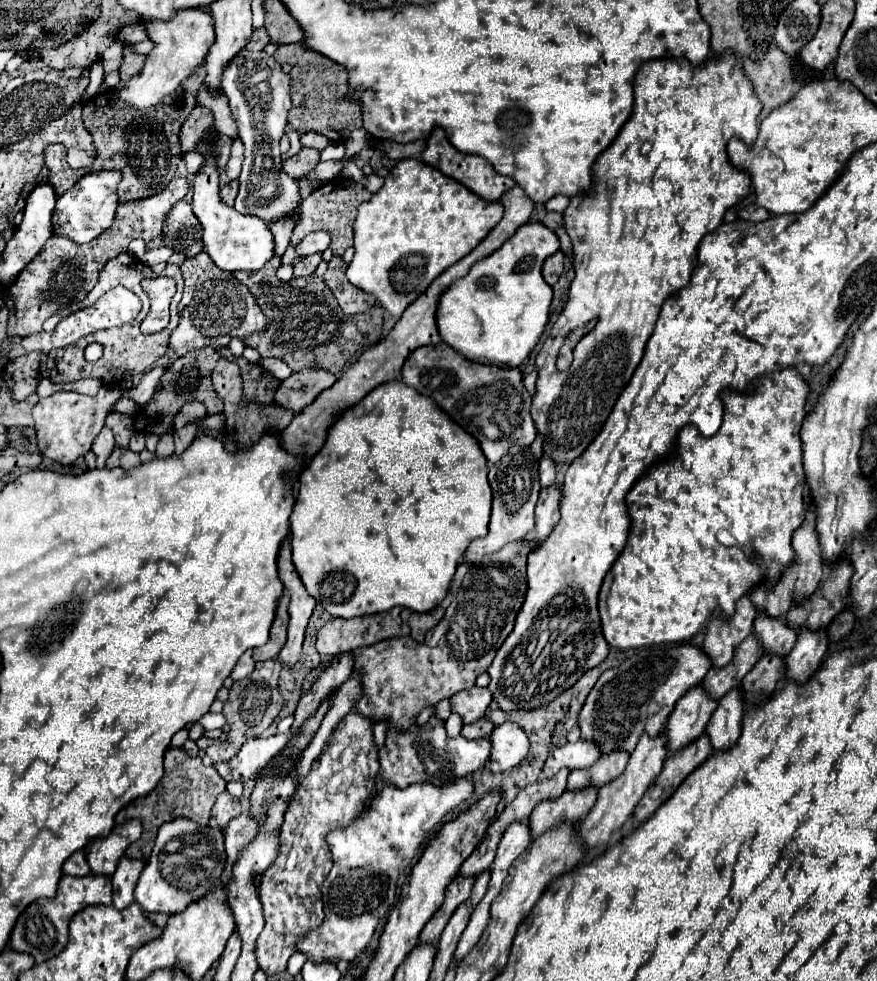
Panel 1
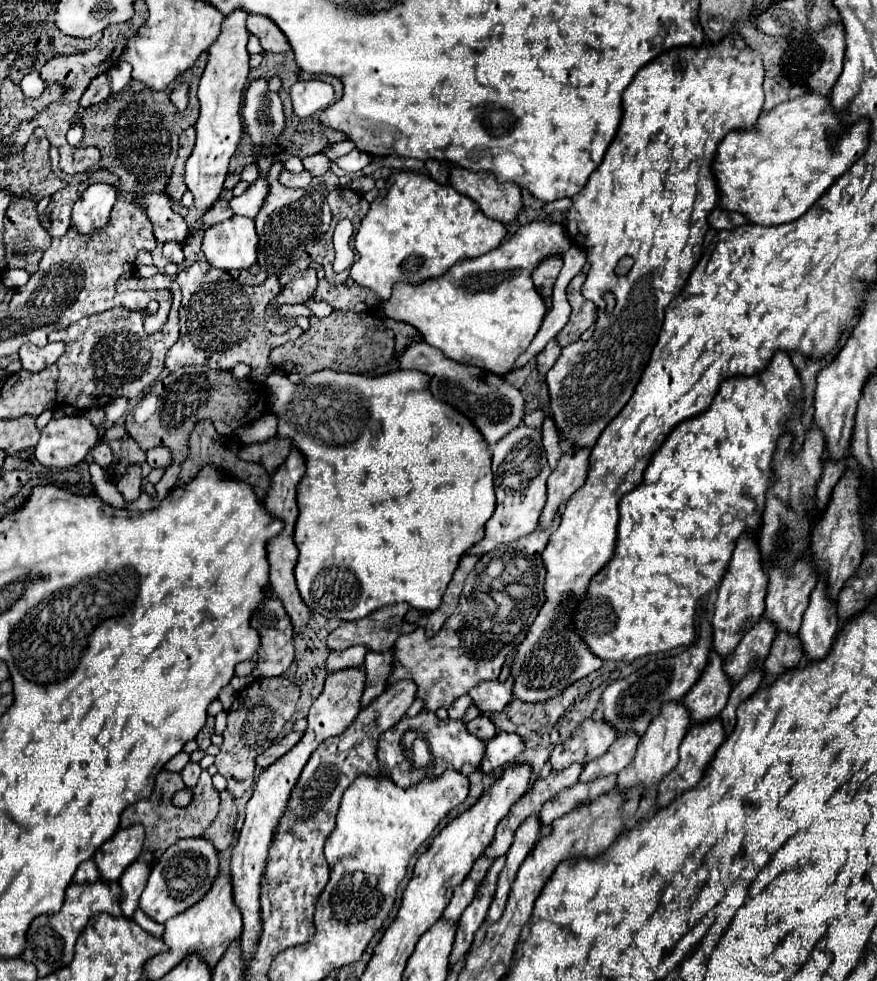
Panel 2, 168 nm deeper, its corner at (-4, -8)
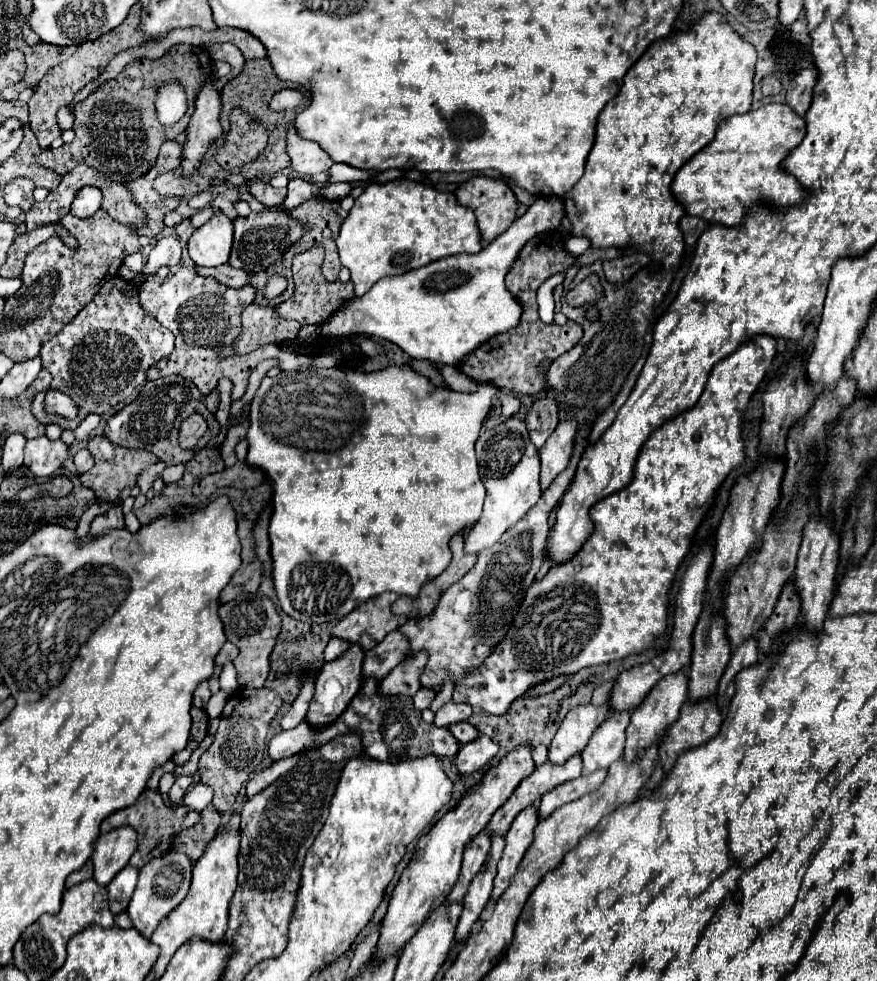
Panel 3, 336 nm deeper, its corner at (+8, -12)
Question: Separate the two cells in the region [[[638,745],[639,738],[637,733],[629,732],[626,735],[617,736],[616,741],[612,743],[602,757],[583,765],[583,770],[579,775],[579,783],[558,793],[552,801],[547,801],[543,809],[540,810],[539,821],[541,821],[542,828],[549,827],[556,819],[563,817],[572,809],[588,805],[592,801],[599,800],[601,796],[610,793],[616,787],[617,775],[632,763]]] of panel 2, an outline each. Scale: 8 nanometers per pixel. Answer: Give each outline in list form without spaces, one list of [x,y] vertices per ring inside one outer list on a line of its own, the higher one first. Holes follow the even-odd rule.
[[[629,732],[626,735],[617,736],[616,741],[602,757],[583,765],[579,782],[586,783],[601,777],[620,774],[624,768],[628,768],[628,765],[632,763],[638,745],[637,733]]]
[[[617,775],[601,777],[595,781],[579,782],[568,789],[564,789],[552,799],[547,801],[539,813],[542,828],[549,827],[556,819],[563,817],[572,809],[583,807],[599,800],[616,787]]]

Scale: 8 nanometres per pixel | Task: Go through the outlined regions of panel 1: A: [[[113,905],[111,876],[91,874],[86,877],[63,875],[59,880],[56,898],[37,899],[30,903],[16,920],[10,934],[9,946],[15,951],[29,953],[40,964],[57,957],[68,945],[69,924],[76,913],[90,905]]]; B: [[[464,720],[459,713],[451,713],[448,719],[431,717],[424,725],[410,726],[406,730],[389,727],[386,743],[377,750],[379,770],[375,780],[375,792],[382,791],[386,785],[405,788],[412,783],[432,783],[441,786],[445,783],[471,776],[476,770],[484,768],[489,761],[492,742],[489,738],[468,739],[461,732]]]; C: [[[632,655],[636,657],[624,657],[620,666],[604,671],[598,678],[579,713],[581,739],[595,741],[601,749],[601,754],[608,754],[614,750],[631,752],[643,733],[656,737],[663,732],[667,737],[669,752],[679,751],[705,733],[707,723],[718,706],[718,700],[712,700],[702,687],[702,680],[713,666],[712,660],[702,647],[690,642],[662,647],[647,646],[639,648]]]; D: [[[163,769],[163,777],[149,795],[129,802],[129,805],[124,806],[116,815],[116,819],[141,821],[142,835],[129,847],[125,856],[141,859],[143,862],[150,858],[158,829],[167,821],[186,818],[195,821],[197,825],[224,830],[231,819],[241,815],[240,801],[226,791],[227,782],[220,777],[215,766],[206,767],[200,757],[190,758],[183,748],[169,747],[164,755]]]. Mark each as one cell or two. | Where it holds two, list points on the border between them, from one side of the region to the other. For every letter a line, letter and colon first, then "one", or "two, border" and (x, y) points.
A: one
B: two, border (445, 720), (444, 727), (449, 736), (461, 734)
C: two, border (701, 684), (698, 683), (692, 686), (675, 703), (668, 715), (663, 731)
D: two, border (225, 791), (215, 799), (211, 807), (208, 819), (209, 825)

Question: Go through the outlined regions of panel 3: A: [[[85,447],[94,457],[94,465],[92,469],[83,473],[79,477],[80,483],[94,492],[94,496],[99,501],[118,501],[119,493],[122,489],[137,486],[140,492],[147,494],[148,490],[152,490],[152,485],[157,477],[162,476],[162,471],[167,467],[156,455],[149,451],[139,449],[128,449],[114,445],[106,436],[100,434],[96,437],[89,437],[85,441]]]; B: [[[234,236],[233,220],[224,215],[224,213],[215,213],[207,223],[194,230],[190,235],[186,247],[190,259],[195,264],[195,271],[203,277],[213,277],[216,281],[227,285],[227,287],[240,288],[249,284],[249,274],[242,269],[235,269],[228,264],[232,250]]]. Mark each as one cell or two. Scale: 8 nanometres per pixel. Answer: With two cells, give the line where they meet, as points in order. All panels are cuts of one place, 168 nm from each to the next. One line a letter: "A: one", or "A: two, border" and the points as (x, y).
A: two, border (160, 461), (147, 465), (137, 475), (137, 485)
B: two, border (227, 264), (211, 266), (195, 266)

